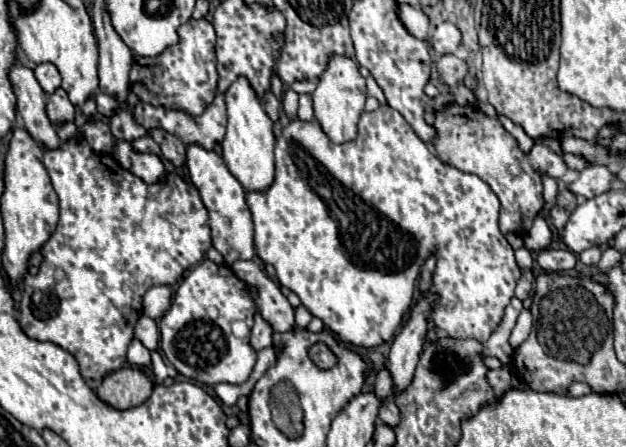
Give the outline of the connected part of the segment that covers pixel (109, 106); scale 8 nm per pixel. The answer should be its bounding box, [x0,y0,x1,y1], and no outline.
[94,92,120,116]

